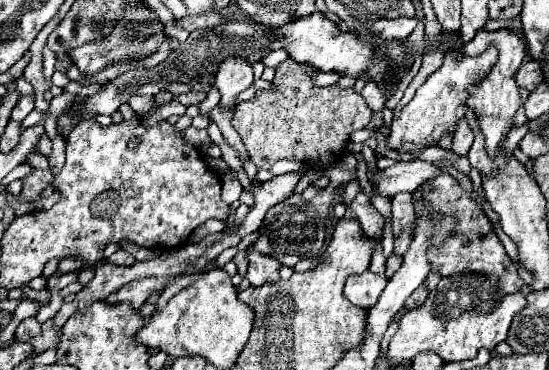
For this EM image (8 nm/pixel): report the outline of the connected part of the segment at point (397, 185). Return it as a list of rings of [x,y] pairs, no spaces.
[[[412,160],[412,162],[398,162],[392,168],[376,170],[376,182],[378,192],[382,196],[394,196],[398,192],[414,192],[418,186],[428,182],[430,178],[436,178],[442,174],[442,168],[438,168],[432,162],[424,160]]]

